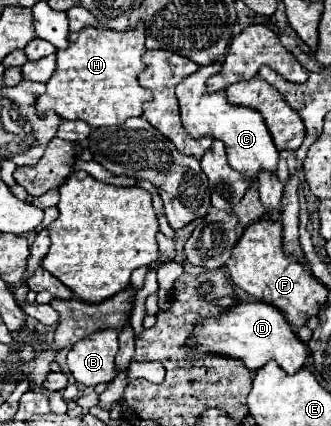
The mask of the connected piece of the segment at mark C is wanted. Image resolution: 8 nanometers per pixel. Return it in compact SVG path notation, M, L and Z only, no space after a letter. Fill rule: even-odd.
M222 59L216 61L216 65L200 67L196 73L192 73L190 77L184 77L176 85L176 97L180 103L182 123L184 123L184 129L192 137L212 135L214 139L224 141L230 167L240 171L244 177L248 177L248 181L256 181L256 177L262 169L270 169L272 173L276 171L278 149L274 147L272 135L268 133L268 127L264 125L264 119L260 117L260 113L256 113L254 109L248 109L248 107L230 105L228 99L224 97L224 91L208 93L206 81L210 75L220 71L220 65L222 65Z

